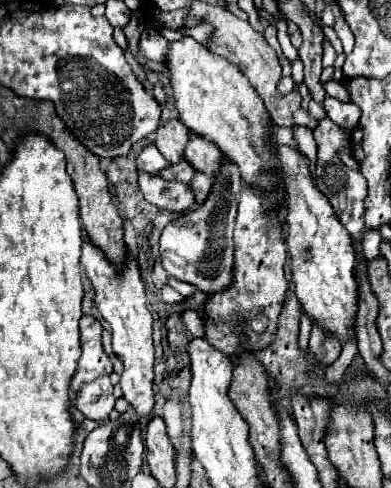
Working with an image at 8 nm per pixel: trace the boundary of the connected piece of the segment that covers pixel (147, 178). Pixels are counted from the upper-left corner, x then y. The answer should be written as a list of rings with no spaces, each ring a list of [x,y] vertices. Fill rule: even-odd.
[[[139,172],[139,188],[147,202],[155,204],[161,210],[171,210],[175,214],[187,212],[191,206],[195,206],[195,196],[191,188],[183,182],[165,180],[161,176]]]

